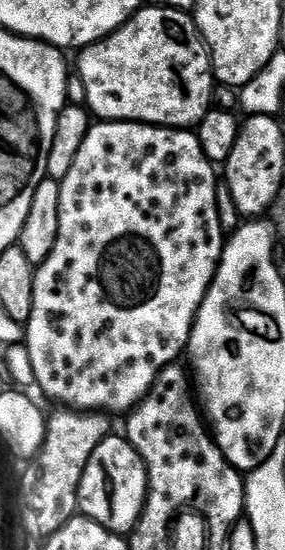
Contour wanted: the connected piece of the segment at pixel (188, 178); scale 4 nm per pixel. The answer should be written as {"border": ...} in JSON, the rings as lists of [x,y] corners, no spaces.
{"border":[[[104,121],[92,124],[90,131],[85,135],[85,143],[81,143],[81,151],[77,151],[77,159],[73,159],[73,167],[69,167],[69,175],[59,182],[61,187],[61,219],[57,227],[57,243],[53,243],[53,251],[37,266],[35,271],[35,282],[33,283],[33,311],[29,315],[25,326],[25,346],[27,345],[27,357],[31,360],[31,373],[35,376],[35,381],[39,384],[39,389],[51,401],[56,401],[56,406],[66,407],[71,411],[98,411],[104,415],[111,413],[123,413],[135,408],[144,395],[153,387],[157,375],[166,365],[176,364],[184,356],[187,343],[191,339],[191,328],[195,326],[195,316],[199,314],[201,303],[207,294],[207,288],[211,286],[211,280],[215,277],[215,272],[219,270],[219,260],[223,257],[223,247],[225,244],[225,232],[221,219],[218,217],[217,207],[217,178],[215,179],[216,166],[201,151],[201,143],[194,132],[187,129],[173,129],[165,125],[145,125],[141,121]]]}

